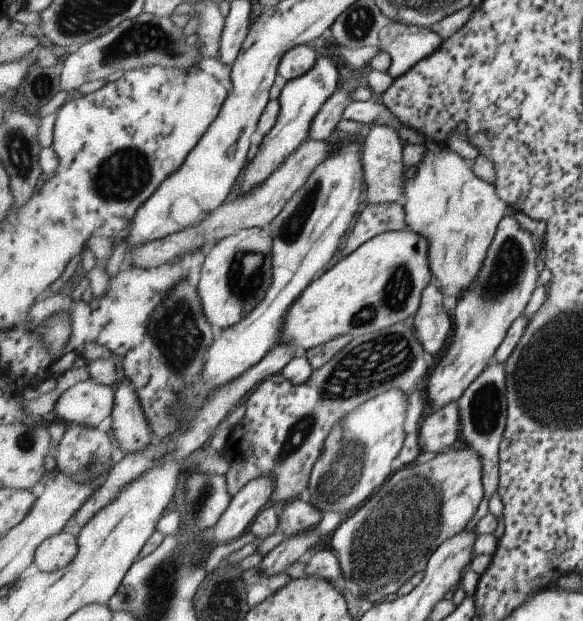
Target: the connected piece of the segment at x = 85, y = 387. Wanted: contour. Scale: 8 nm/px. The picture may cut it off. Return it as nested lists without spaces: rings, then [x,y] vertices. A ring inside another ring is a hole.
[[[89,379],[64,390],[52,413],[67,425],[80,424],[98,428],[107,426],[114,407],[114,389]]]

